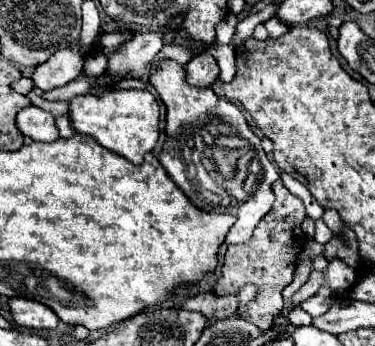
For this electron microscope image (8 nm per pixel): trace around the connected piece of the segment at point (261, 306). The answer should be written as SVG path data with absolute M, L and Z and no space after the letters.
M281 180L273 184L275 202L269 214L257 224L253 236L245 244L229 246L223 264L219 268L219 276L215 276L215 292L219 296L237 294L243 286L257 286L257 298L243 306L237 314L247 322L253 322L257 328L267 330L273 324L273 318L283 312L283 296L281 290L291 282L293 270L297 264L297 256L305 246L305 234L301 232L301 222L305 218L305 204L299 196L293 196Z

